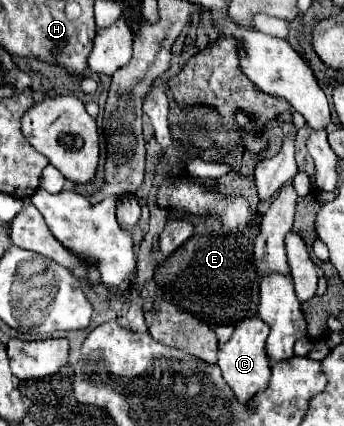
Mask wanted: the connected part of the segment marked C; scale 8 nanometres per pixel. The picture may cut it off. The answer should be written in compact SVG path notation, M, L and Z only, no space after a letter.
M249 318L249 320L243 320L237 326L231 340L219 348L217 364L223 372L223 378L229 384L229 388L233 390L235 398L239 402L243 402L245 406L251 406L249 402L253 400L253 396L267 388L267 382L271 377L270 362L265 351L267 334L269 334L269 326L265 326L265 322L261 322L259 318Z

